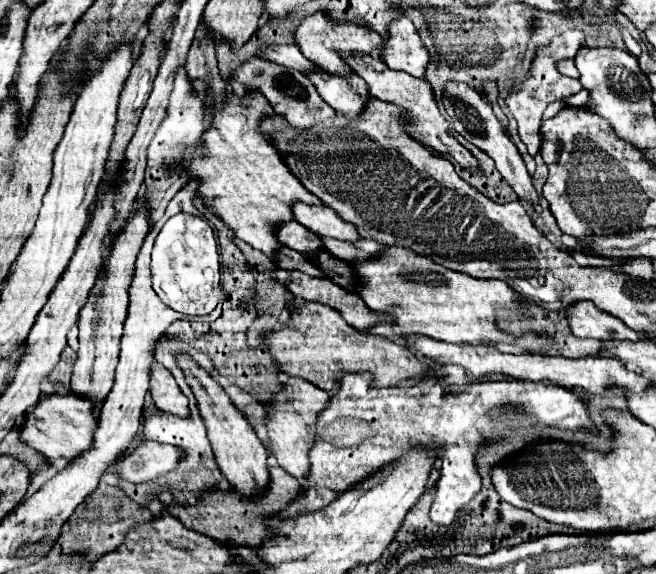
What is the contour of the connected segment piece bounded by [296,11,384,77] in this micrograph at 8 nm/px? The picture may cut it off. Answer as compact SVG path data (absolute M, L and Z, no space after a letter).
M316 11L314 15L302 19L298 33L296 33L296 45L300 47L300 51L312 59L314 63L318 63L322 69L340 75L340 77L350 77L354 71L352 67L348 67L348 61L342 57L344 55L352 55L352 53L368 53L374 57L380 57L380 47L384 45L384 39L364 27L358 27L354 23L332 23L326 17L326 11Z

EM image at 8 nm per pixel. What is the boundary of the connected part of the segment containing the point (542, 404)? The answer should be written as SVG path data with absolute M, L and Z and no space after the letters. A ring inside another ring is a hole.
M370 373L344 375L340 379L340 389L330 393L330 403L320 413L314 447L310 451L312 473L304 485L304 493L278 517L286 519L330 505L336 495L342 495L356 483L376 475L390 463L394 465L404 451L420 445L432 453L434 467L438 465L436 469L440 475L436 481L436 497L430 507L430 519L438 527L450 527L456 521L456 513L472 501L482 487L480 473L476 471L478 449L500 441L492 427L492 409L512 409L514 415L520 417L520 421L510 421L508 429L546 425L554 429L584 429L594 435L598 433L588 415L588 401L580 399L576 391L558 385L534 381L486 381L474 383L474 389L470 391L438 391L434 397L426 399L420 397L420 383L376 389L372 387Z

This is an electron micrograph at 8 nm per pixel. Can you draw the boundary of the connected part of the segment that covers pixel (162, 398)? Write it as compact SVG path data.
M160 363L152 365L152 379L150 379L150 393L160 411L178 415L178 417L188 417L188 397L180 391L176 385L172 373L164 369Z

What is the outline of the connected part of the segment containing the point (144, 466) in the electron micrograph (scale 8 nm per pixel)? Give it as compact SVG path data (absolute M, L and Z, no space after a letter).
M140 441L130 453L122 453L110 465L108 473L118 481L142 485L174 471L182 457L184 449L180 447L156 441Z

